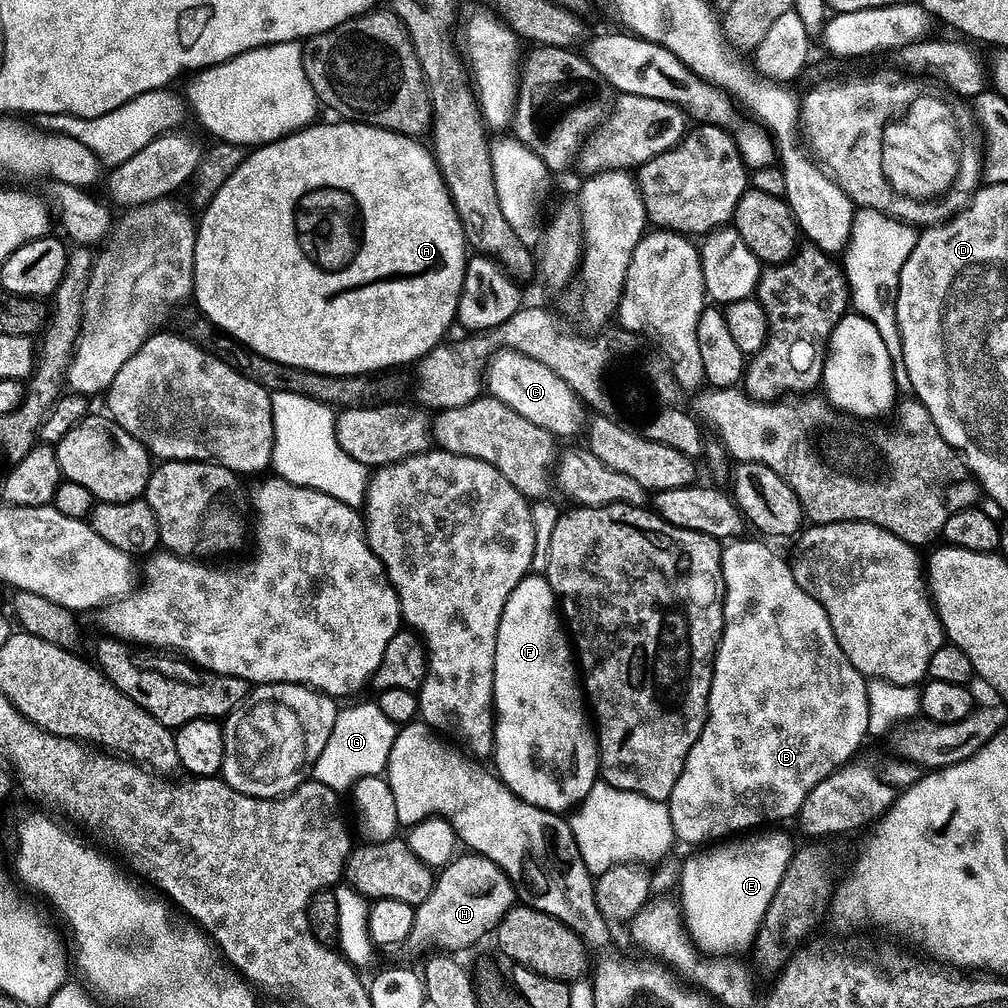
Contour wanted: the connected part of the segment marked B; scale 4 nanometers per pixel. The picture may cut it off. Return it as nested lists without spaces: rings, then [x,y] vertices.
[[[783,555],[776,564],[760,564],[760,576],[736,576],[736,588],[788,588],[788,600],[784,600],[784,592],[752,592],[752,596],[729,596],[724,594],[724,636],[720,640],[720,649],[716,651],[716,669],[712,675],[712,689],[708,703],[708,721],[702,730],[702,738],[690,750],[690,758],[686,758],[686,766],[682,770],[682,778],[678,778],[678,786],[674,786],[671,800],[667,801],[670,818],[674,822],[677,841],[688,844],[708,846],[711,840],[723,841],[735,837],[735,832],[744,832],[747,828],[756,828],[767,820],[788,820],[799,817],[807,796],[814,790],[817,781],[824,779],[835,769],[843,768],[856,755],[860,743],[869,739],[870,706],[868,705],[869,681],[846,658],[834,630],[830,626],[830,618],[826,610],[798,582],[792,573],[792,564]]]

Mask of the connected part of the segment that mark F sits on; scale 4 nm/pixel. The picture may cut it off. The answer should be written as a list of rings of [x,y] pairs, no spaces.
[[[528,575],[510,594],[510,602],[506,602],[506,610],[502,610],[502,622],[498,626],[498,654],[496,655],[496,681],[494,690],[496,698],[494,701],[494,711],[496,713],[496,746],[494,749],[494,771],[499,776],[500,781],[509,788],[518,798],[525,800],[530,806],[538,806],[547,812],[557,814],[568,814],[580,807],[585,798],[594,790],[594,786],[601,779],[600,770],[600,742],[597,729],[590,719],[590,708],[586,703],[586,693],[582,687],[582,676],[578,671],[577,661],[574,659],[574,648],[570,643],[569,633],[562,623],[562,613],[558,607],[558,601],[554,590],[550,587],[547,579],[543,575]]]

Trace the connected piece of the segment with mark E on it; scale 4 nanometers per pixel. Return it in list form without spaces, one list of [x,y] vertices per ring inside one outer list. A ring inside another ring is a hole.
[[[782,832],[738,841],[725,843],[718,850],[699,851],[702,853],[687,860],[680,880],[685,933],[701,953],[716,958],[747,953],[744,951],[757,943],[767,912],[796,851],[796,843]]]

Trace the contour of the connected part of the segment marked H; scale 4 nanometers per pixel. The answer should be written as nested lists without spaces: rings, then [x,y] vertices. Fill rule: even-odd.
[[[468,852],[463,855],[459,855],[439,873],[435,890],[431,892],[430,898],[417,905],[413,930],[398,950],[402,959],[420,956],[434,947],[437,947],[437,951],[446,954],[460,954],[458,952],[476,945],[486,934],[491,935],[498,929],[502,918],[517,905],[518,897],[515,885],[496,863],[490,862],[485,856],[478,856],[475,853]]]

